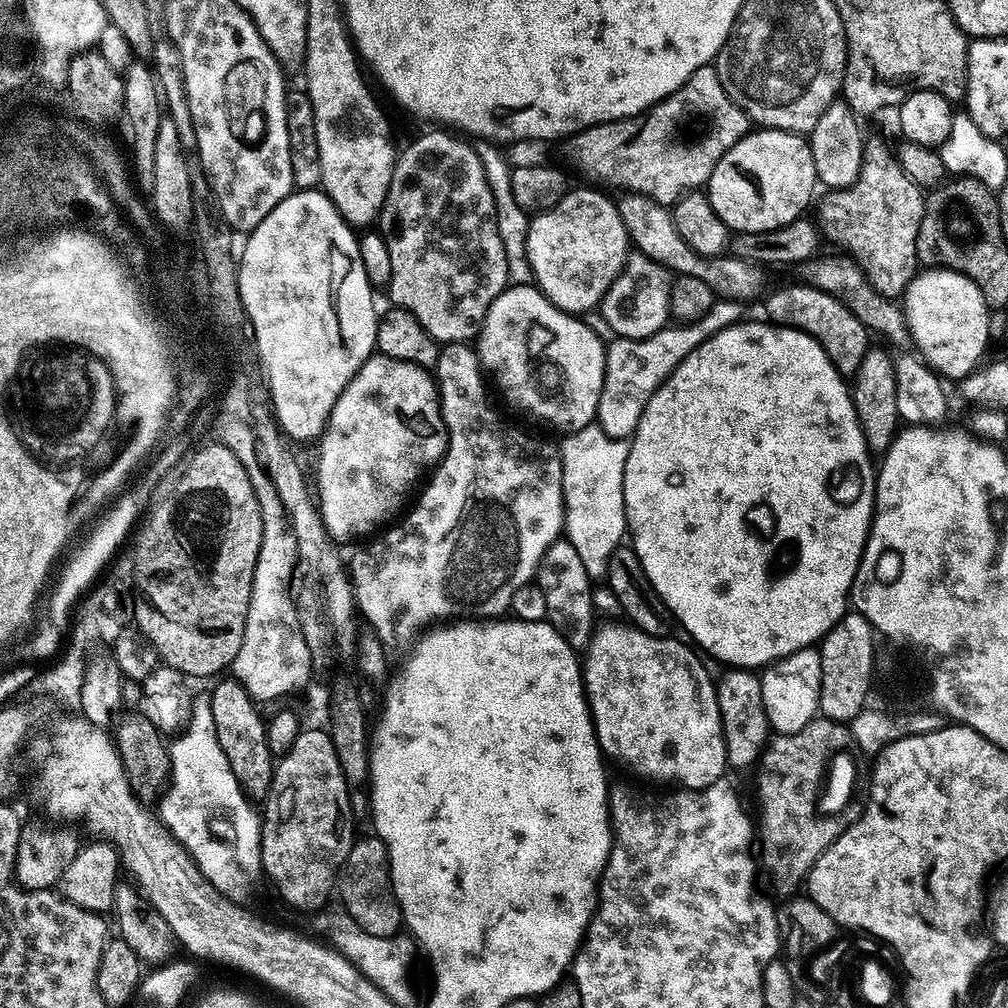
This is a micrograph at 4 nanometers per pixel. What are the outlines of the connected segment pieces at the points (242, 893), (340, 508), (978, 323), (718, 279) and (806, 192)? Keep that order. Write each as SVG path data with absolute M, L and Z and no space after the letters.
M211 695L191 697L190 715L180 734L173 744L167 745L171 771L158 800L158 818L222 895L248 902L259 890L264 876L260 857L262 816L252 809L253 801L238 786L238 778L234 778L230 762L222 754L222 746L218 746Z
M373 354L358 370L358 374L354 374L354 378L348 381L346 390L342 390L342 394L338 398L338 402L334 402L334 410L330 414L328 424L324 427L324 435L319 437L320 444L320 461L316 464L316 484L314 480L314 488L318 493L318 507L321 520L324 523L329 537L333 541L352 540L355 536L368 536L375 528L383 526L387 520L395 521L395 516L401 515L400 507L408 500L408 495L412 491L417 491L420 479L423 481L435 469L436 465L444 458L444 451L448 449L448 427L444 424L442 418L442 410L440 409L440 394L438 385L434 379L433 373L429 371L423 364L415 364L398 358L390 358L383 354Z
M925 267L917 271L908 284L902 297L902 307L915 351L933 372L960 382L971 372L977 371L981 363L979 360L990 346L990 309L978 286L974 286L970 278L949 268Z
M640 192L623 193L616 200L616 209L622 218L622 226L626 226L626 234L631 247L637 252L646 254L654 262L658 262L676 276L689 276L690 278L702 278L706 286L721 300L739 300L749 302L760 291L763 293L764 272L763 267L751 264L749 260L739 260L731 254L718 256L703 256L686 246L682 234L674 226L670 218L670 212L665 205L654 202L654 198L643 196Z
M760 128L749 131L722 154L708 179L706 195L714 214L733 233L765 232L801 219L815 188L818 181L809 141L798 132Z

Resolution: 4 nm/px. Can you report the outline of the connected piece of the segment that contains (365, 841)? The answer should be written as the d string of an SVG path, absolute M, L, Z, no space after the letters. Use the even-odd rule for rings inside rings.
M369 834L353 839L350 854L344 860L344 866L338 877L338 900L342 903L343 911L351 916L352 920L366 934L386 938L395 936L401 931L402 917L396 895L392 889L392 879L388 869L388 851L379 836Z

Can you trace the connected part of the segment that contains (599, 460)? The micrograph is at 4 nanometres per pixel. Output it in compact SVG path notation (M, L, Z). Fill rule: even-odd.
M593 422L582 430L567 433L559 441L560 461L562 462L562 490L564 491L564 530L563 535L578 550L578 558L586 566L589 577L607 577L608 559L614 550L621 547L626 536L624 518L624 471L628 457L628 440L615 440L606 435L600 425Z

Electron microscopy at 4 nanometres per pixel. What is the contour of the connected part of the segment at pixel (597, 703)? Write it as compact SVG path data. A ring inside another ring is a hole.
M604 622L600 628L597 627L588 640L587 648L582 652L582 671L584 673L584 694L588 697L588 710L592 714L592 725L596 731L596 741L600 744L601 753L609 761L617 760L620 764L625 764L632 772L637 772L645 781L651 781L652 772L664 772L658 768L668 768L668 754L670 746L674 746L674 740L680 740L680 734L716 734L722 730L722 718L718 710L716 701L716 685L706 672L701 657L692 653L689 645L673 640L671 635L651 636L642 631L642 629L633 626L628 622Z

